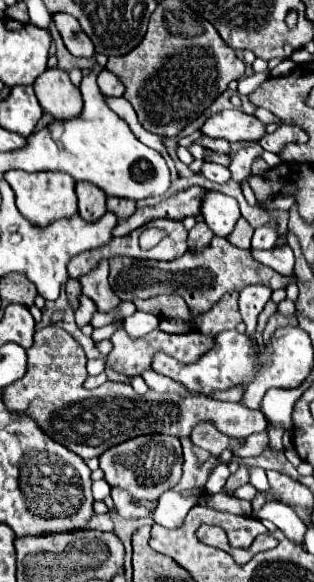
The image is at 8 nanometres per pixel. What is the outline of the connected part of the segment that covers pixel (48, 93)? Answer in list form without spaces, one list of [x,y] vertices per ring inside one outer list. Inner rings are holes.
[[[53,67],[45,69],[35,79],[35,95],[41,107],[55,119],[75,119],[81,113],[83,101],[79,89],[69,81],[67,71]]]

